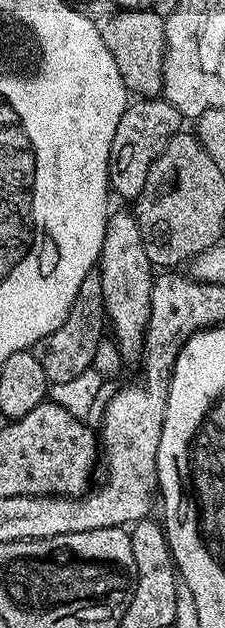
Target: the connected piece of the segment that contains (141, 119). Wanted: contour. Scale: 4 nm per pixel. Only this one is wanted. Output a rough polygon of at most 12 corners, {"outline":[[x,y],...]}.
{"outline":[[165,97],[126,107],[110,149],[110,188],[136,200],[184,119]]}

